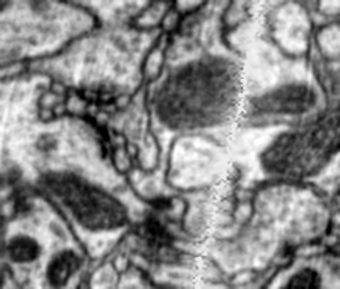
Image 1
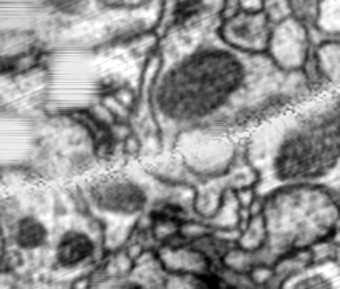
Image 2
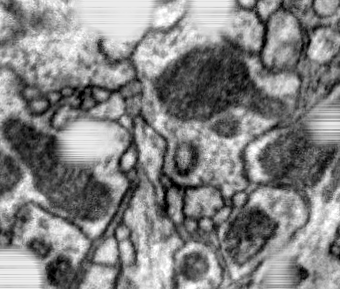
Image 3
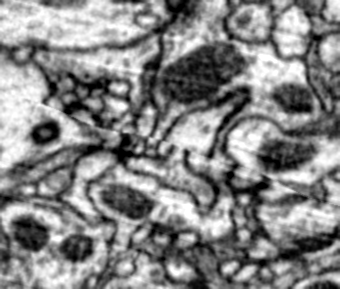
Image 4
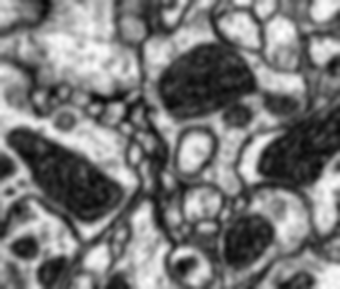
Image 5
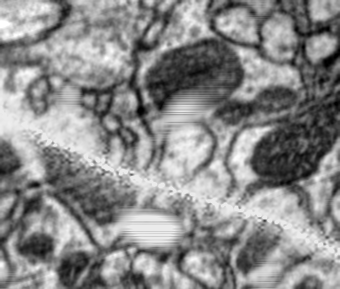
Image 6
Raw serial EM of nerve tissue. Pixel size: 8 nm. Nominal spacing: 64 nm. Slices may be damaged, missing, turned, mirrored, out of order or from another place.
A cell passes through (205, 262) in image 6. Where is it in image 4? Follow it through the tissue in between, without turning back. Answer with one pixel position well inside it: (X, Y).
(178, 269)

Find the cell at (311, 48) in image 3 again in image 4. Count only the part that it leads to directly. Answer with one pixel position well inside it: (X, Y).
(335, 51)

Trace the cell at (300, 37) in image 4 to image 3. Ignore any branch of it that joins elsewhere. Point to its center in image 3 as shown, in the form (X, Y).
(283, 38)

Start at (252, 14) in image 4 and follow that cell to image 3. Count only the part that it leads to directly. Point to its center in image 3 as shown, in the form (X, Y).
(244, 28)

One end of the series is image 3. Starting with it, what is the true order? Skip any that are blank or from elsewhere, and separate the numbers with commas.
3, 5, 6, 1, 2, 4

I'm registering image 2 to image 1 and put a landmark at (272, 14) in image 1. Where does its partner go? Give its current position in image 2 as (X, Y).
(266, 30)

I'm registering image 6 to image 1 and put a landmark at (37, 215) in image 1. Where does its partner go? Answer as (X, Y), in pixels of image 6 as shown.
(49, 209)

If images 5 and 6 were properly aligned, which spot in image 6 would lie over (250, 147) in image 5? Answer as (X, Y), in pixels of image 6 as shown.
(242, 143)

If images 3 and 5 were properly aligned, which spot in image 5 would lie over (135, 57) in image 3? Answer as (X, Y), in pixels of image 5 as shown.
(139, 56)

